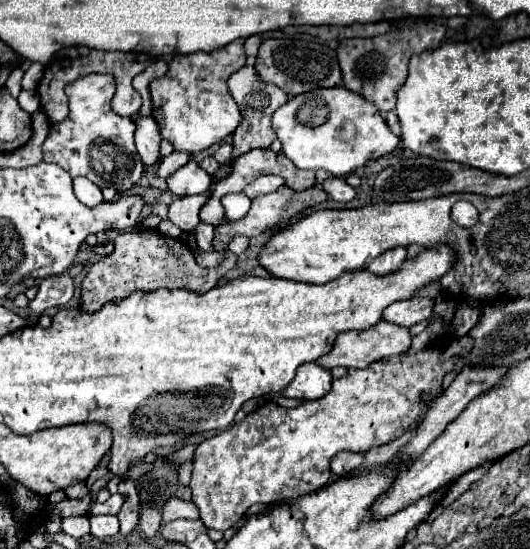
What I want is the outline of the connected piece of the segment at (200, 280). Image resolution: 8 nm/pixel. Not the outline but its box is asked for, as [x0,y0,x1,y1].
[78,229,236,313]

